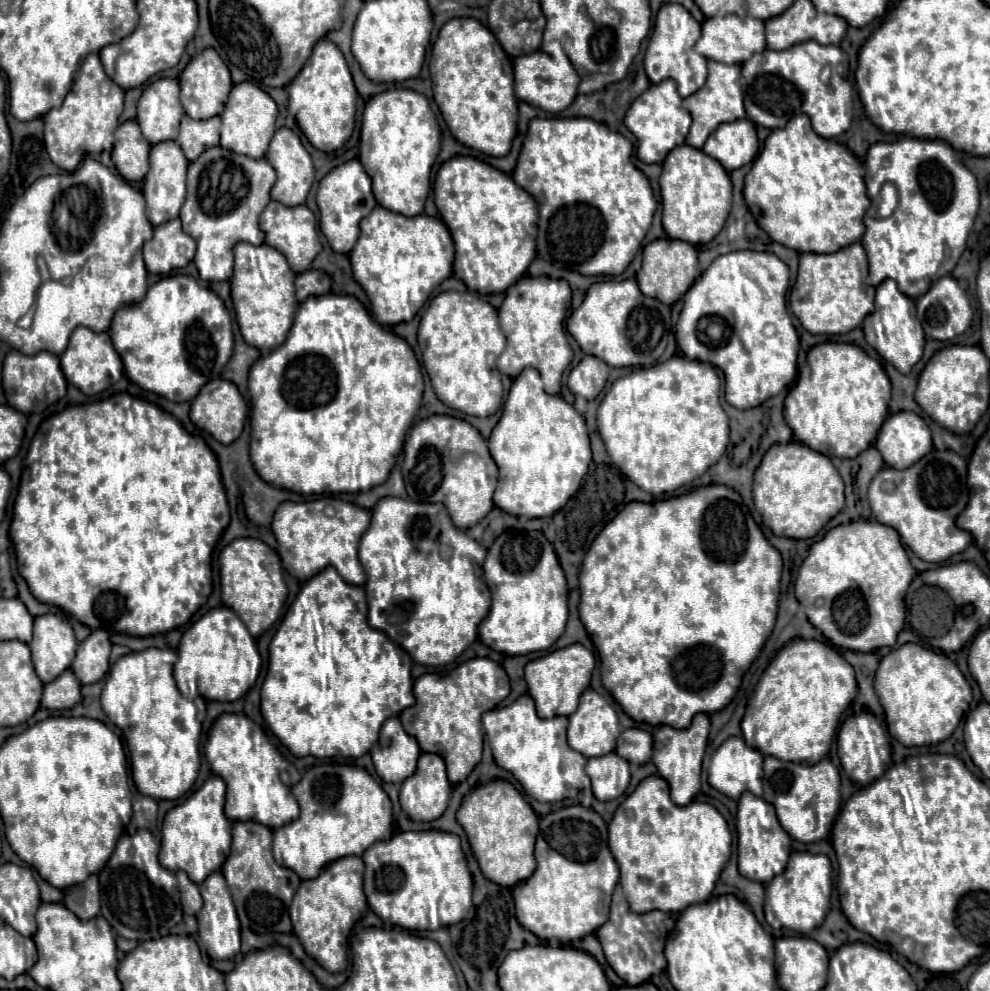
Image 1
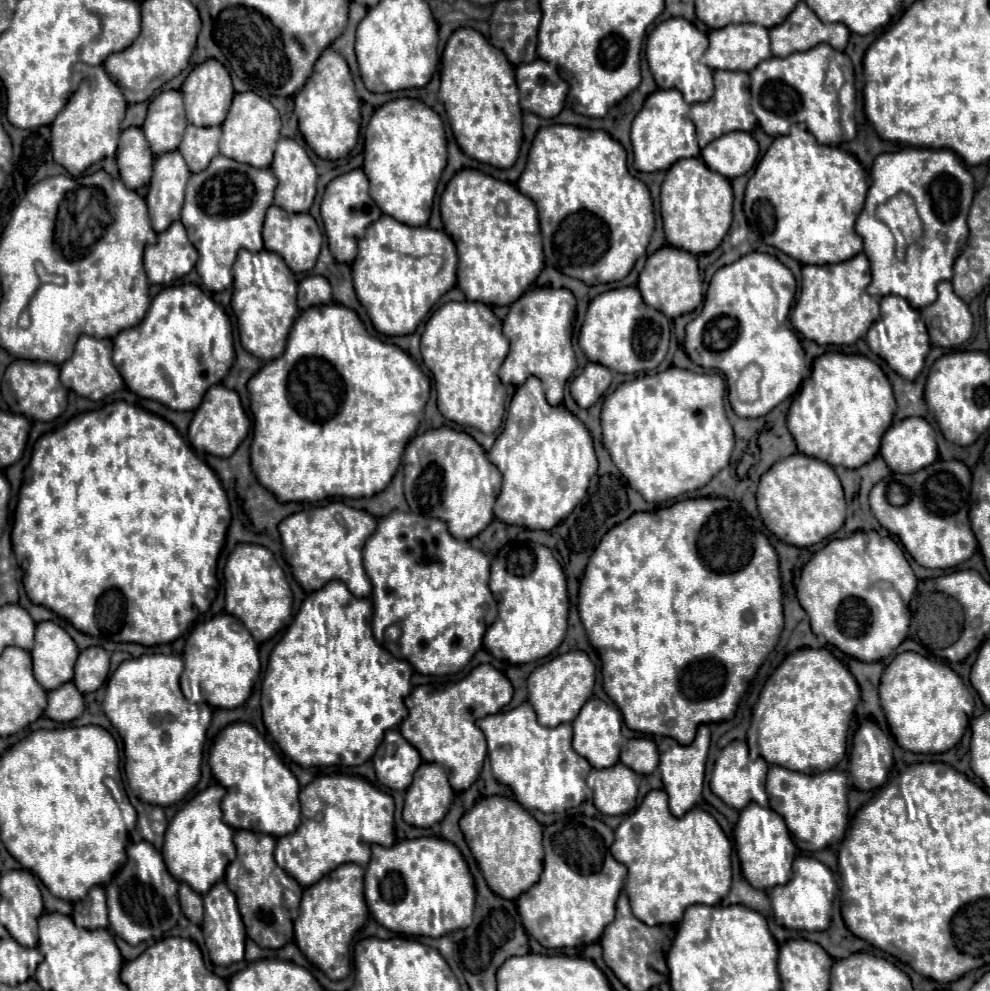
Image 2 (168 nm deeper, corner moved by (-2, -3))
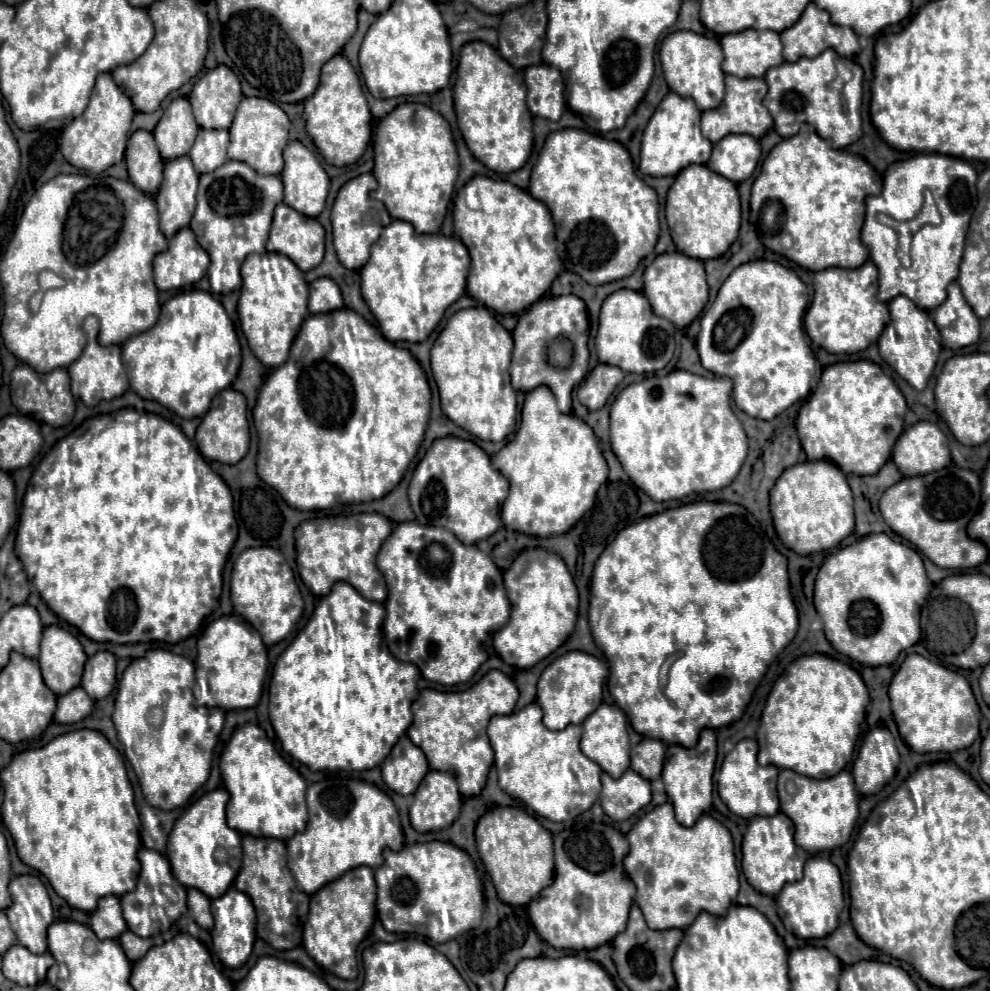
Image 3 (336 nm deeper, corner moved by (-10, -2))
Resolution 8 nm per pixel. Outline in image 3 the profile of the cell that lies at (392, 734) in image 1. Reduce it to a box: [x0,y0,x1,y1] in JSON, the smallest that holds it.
[382,735,428,795]

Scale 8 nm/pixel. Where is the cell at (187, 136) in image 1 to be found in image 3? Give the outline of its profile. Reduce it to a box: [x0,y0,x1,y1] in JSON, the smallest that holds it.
[190,129,228,173]

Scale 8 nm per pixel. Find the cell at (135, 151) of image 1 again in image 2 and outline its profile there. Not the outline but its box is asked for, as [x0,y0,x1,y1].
[116,128,154,190]

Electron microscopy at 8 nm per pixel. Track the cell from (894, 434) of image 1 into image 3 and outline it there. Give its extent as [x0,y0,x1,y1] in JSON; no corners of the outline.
[892,421,950,477]

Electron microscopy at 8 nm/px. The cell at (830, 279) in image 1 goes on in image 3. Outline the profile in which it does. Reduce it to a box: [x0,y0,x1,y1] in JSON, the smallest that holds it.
[804,259,890,353]

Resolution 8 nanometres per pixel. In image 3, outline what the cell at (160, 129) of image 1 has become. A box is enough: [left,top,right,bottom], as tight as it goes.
[152,97,200,159]

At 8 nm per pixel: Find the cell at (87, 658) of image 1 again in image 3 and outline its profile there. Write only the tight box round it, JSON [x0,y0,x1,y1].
[82,651,116,699]

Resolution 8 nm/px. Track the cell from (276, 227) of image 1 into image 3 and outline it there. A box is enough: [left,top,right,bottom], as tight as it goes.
[268,203,324,271]

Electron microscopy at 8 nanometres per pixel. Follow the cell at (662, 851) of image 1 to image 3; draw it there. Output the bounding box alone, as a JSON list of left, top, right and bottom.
[624,801,738,929]

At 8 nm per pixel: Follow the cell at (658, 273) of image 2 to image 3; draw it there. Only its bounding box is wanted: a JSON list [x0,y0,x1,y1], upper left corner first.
[644,251,708,329]

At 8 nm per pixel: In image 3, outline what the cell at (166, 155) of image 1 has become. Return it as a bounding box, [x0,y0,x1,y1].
[156,155,198,239]

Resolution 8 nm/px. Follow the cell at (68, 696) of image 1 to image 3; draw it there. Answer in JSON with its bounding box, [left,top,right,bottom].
[54,687,92,725]

